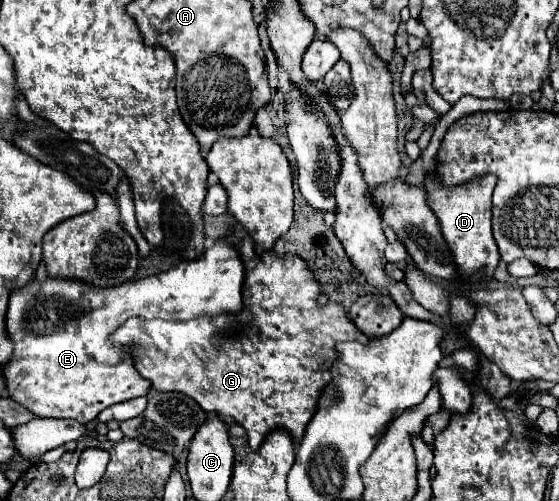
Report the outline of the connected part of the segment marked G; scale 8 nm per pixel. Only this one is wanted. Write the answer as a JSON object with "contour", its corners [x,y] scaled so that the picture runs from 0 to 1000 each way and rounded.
{"contour":[[[436,473],[433,485],[422,485],[422,497],[429,501],[433,509],[433,521],[436,521],[436,537],[440,537],[440,561],[436,561],[436,621],[429,629],[433,645],[436,645],[436,661],[422,673],[408,673],[401,665],[386,665],[386,661],[401,661],[404,657],[404,637],[401,633],[386,633],[386,637],[347,637],[347,641],[261,641],[261,637],[229,637],[218,653],[208,657],[208,665],[200,669],[200,681],[204,685],[236,685],[240,689],[240,721],[243,721],[243,733],[247,733],[247,745],[254,752],[261,752],[265,760],[272,760],[272,772],[279,780],[322,780],[329,788],[340,788],[369,824],[386,824],[394,832],[401,832],[404,840],[408,836],[419,836],[426,848],[433,848],[444,864],[444,888],[451,900],[462,900],[465,888],[472,884],[472,872],[479,872],[490,856],[508,856],[519,864],[522,880],[526,884],[537,884],[544,860],[547,860],[547,848],[551,840],[558,836],[558,828],[565,824],[565,804],[572,796],[572,780],[594,760],[594,745],[590,745],[590,733],[594,725],[601,721],[601,685],[605,681],[662,681],[658,669],[651,669],[626,637],[623,621],[612,613],[612,605],[597,605],[597,601],[587,601],[583,609],[569,609],[569,593],[576,589],[576,577],[572,577],[572,561],[565,557],[565,549],[558,545],[558,537],[551,533],[547,517],[533,513],[533,509],[504,509],[497,513],[490,501],[472,501],[469,509],[454,501],[454,481],[451,473]]]}

